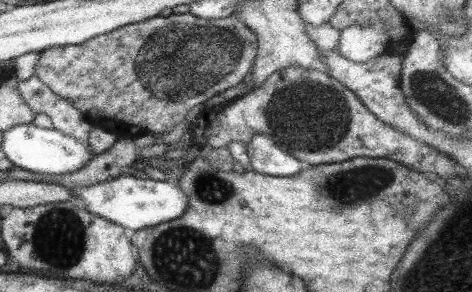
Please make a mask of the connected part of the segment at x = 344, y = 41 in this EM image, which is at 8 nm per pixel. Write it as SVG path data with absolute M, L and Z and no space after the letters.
M376 21L368 26L352 24L341 30L338 52L350 61L366 62L387 53L388 39L386 21Z

